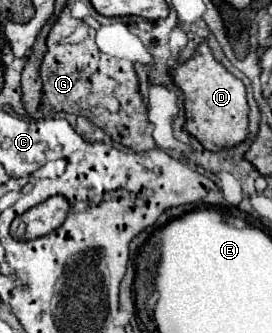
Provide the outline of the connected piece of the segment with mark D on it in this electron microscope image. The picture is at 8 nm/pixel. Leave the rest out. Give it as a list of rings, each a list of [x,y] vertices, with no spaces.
[[[201,42],[187,62],[173,68],[173,84],[183,92],[185,100],[185,132],[195,136],[203,148],[219,150],[221,146],[235,146],[247,136],[247,98],[245,86],[229,74],[211,54],[209,46]]]

